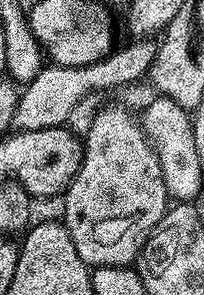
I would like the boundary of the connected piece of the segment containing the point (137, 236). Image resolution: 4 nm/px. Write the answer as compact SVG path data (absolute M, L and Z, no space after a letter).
M104 107L93 117L88 127L88 136L83 136L82 142L84 160L62 196L64 228L70 233L70 241L74 241L74 249L78 249L78 257L82 257L89 268L127 267L135 264L148 235L156 228L158 221L162 221L170 206L166 181L162 177L162 165L156 150L152 148L152 140L145 134L141 120L136 115L132 116L126 108Z

